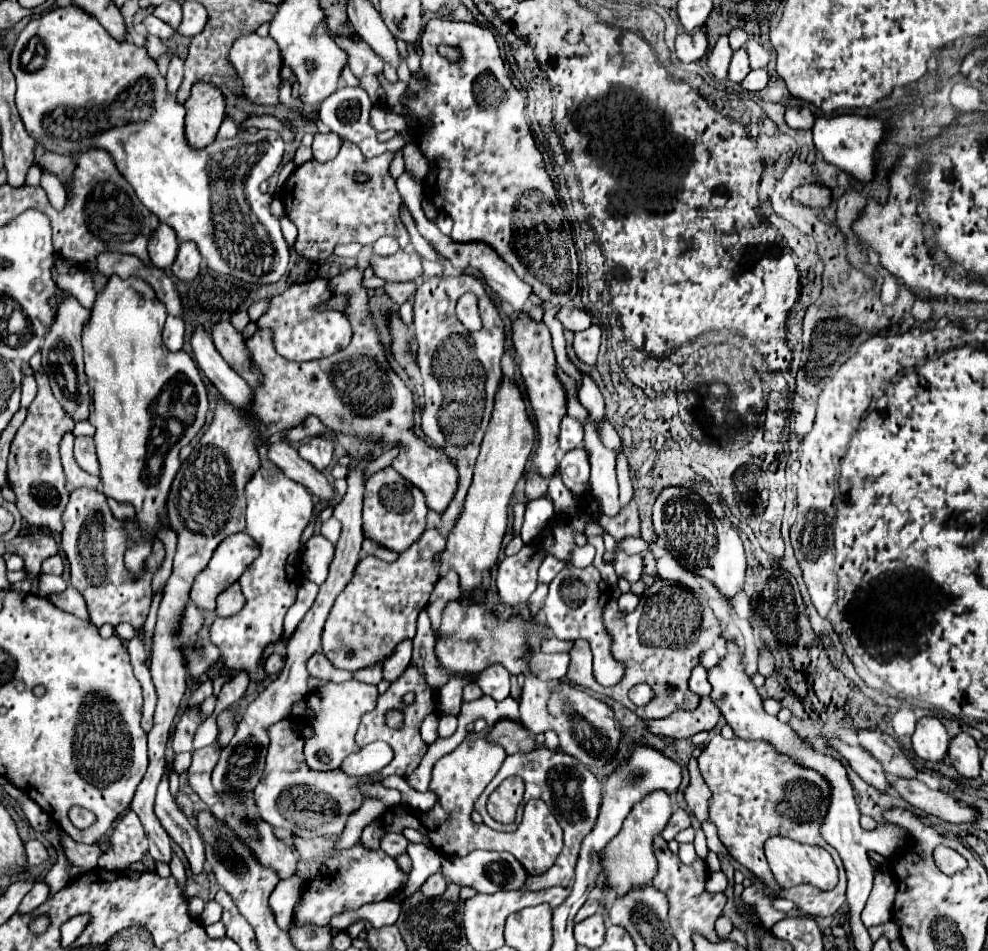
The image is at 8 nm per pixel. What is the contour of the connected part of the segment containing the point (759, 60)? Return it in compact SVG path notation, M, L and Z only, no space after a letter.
M748 40L746 42L746 52L750 56L750 66L752 70L758 70L758 68L766 68L768 62L770 62L770 54L756 42L756 40Z

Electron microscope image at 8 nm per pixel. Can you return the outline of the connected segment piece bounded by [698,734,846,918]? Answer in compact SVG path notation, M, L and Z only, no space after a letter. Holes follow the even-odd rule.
M716 734L704 746L698 764L704 782L712 790L708 816L718 826L720 842L726 846L730 856L738 860L742 866L746 866L756 878L760 878L768 886L770 898L778 896L792 900L800 910L800 916L810 918L834 916L838 908L846 902L846 874L842 870L840 870L840 882L832 892L822 892L808 884L782 888L778 886L778 882L774 882L774 876L764 856L764 842L770 836L786 836L802 844L816 844L816 846L824 844L832 848L820 836L820 824L822 818L826 816L830 802L830 784L826 782L826 778L822 778L822 774L814 770L806 770L804 766L790 762L790 758L782 758L770 744L762 740L742 740L742 738L726 740L722 738L722 734ZM786 792L802 792L802 808L796 808L800 804L786 802L784 800ZM790 808L794 808L798 818L788 816Z

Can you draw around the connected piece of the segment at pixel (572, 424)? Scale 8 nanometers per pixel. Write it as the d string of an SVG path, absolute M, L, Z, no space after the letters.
M566 416L560 426L560 450L570 452L570 450L582 446L582 438L584 438L582 424L576 422L574 418Z

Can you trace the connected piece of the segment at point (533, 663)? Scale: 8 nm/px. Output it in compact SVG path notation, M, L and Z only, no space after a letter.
M532 650L528 668L536 678L550 682L550 680L562 680L566 676L568 662L570 662L570 656L566 652L544 654L540 650Z

